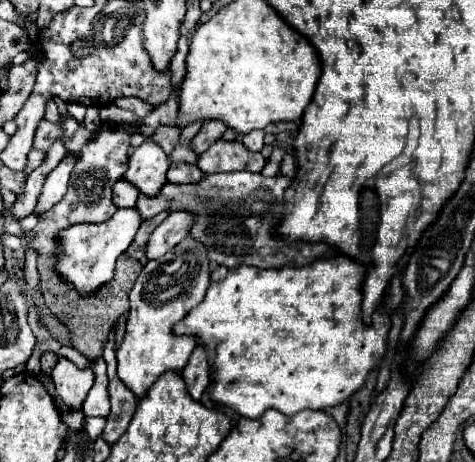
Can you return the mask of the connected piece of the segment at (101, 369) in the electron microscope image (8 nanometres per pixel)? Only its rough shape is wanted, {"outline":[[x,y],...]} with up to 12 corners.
{"outline":[[103,358],[97,374],[85,400],[85,416],[109,416],[107,372]]}

